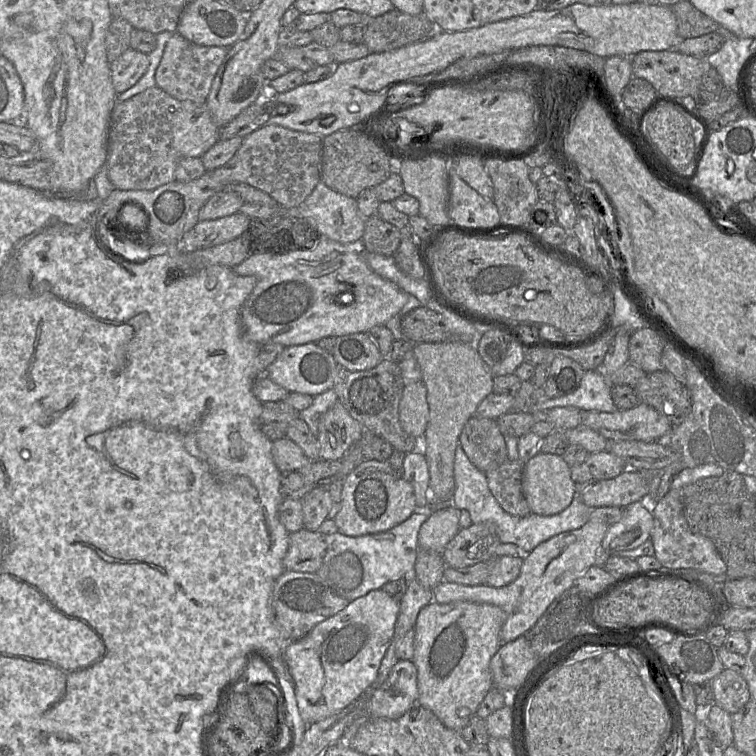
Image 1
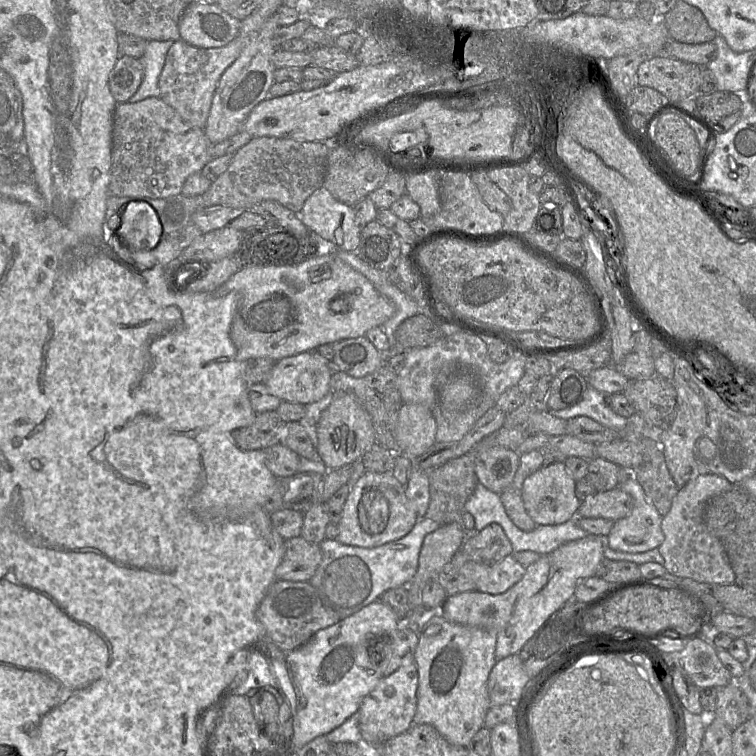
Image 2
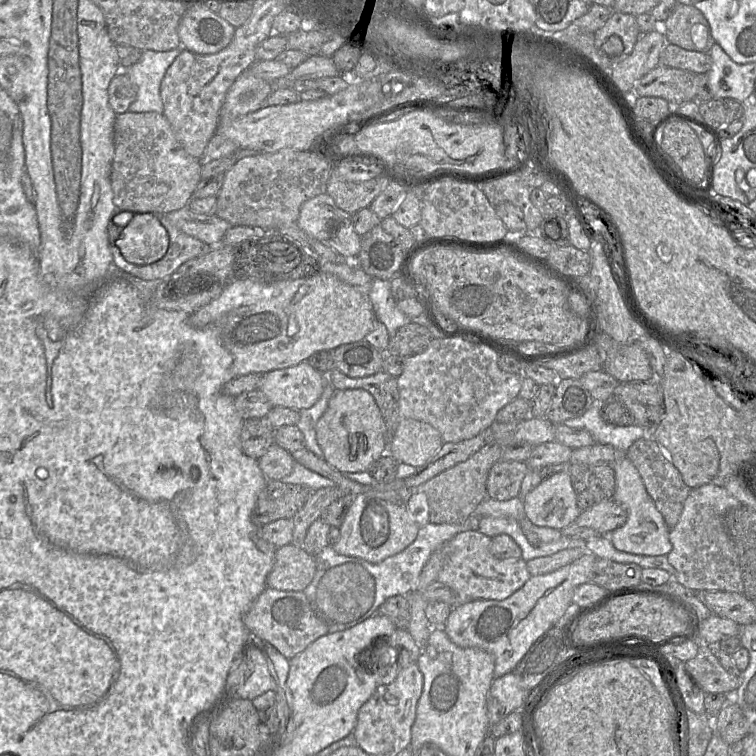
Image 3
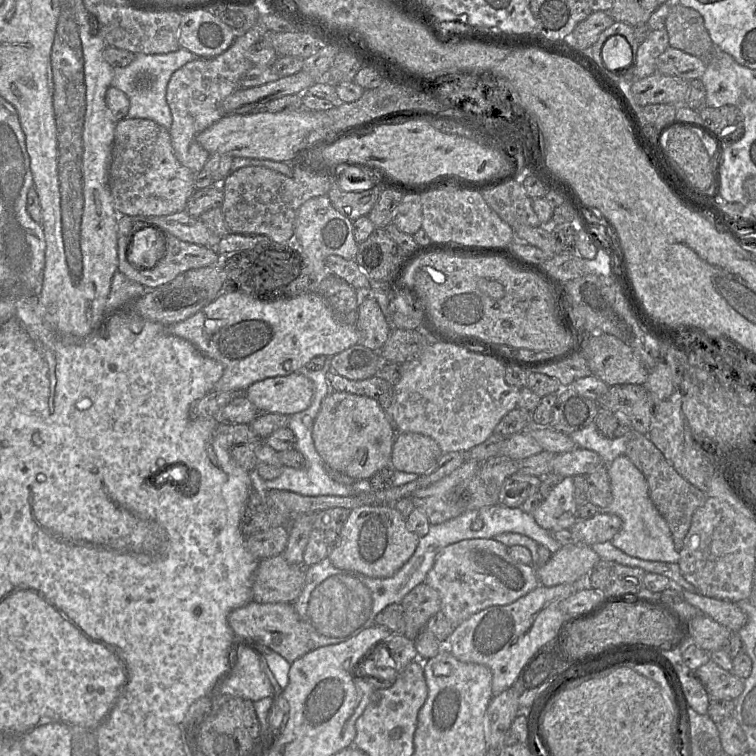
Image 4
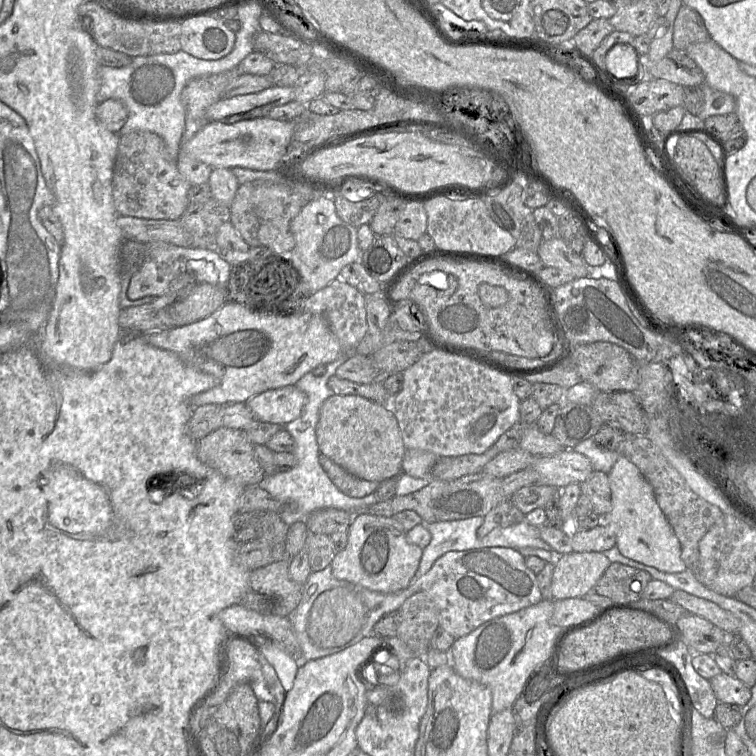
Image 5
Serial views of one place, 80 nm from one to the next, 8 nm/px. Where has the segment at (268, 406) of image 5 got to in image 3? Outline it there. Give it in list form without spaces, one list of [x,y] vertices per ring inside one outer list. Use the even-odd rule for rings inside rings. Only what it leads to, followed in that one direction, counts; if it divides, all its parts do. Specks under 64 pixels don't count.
[[[307,361],[262,375],[259,389],[273,407],[310,408],[322,395],[325,376]]]

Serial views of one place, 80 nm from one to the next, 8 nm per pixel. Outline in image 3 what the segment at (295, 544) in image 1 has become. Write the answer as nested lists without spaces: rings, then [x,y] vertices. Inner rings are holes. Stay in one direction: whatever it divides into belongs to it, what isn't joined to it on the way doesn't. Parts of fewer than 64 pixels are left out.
[[[292,543],[277,549],[274,566],[267,577],[267,588],[304,591],[316,572],[315,557]]]

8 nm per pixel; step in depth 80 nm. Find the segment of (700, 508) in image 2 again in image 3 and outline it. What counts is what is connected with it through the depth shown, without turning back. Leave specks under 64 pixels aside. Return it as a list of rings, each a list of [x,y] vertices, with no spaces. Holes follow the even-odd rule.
[[[705,484],[691,489],[679,521],[669,530],[672,549],[666,557],[675,569],[675,578],[672,579],[693,592],[744,594],[738,555],[724,525],[726,512],[741,503],[718,485]]]

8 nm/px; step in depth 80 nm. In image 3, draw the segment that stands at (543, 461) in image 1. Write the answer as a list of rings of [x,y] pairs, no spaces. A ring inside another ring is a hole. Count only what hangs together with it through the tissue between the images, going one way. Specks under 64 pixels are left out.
[[[567,470],[543,478],[523,498],[523,503],[533,524],[558,530],[575,522],[581,513]]]

